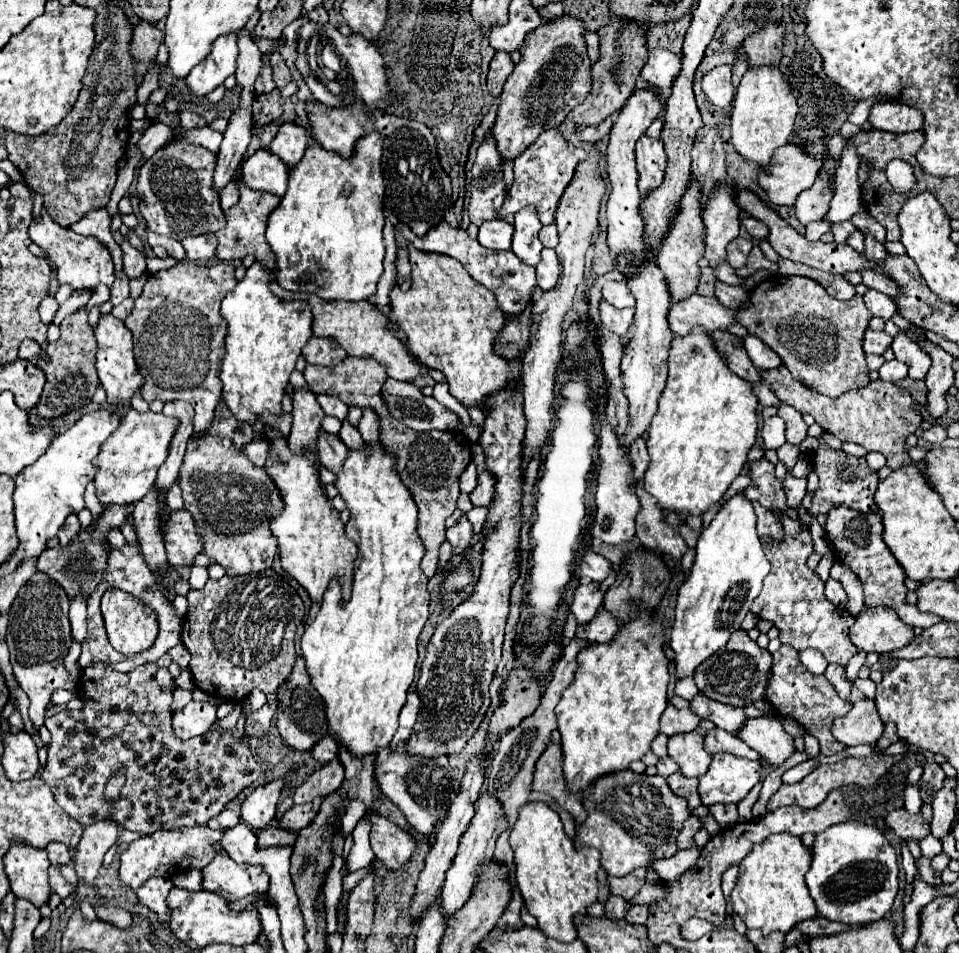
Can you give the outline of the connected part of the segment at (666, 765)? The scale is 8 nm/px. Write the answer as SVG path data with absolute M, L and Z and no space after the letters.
M666 756L666 758L662 758L662 760L656 764L656 768L658 768L658 774L660 774L662 778L666 778L666 776L670 776L670 774L678 772L678 764L676 764L674 760L670 760L668 756Z

